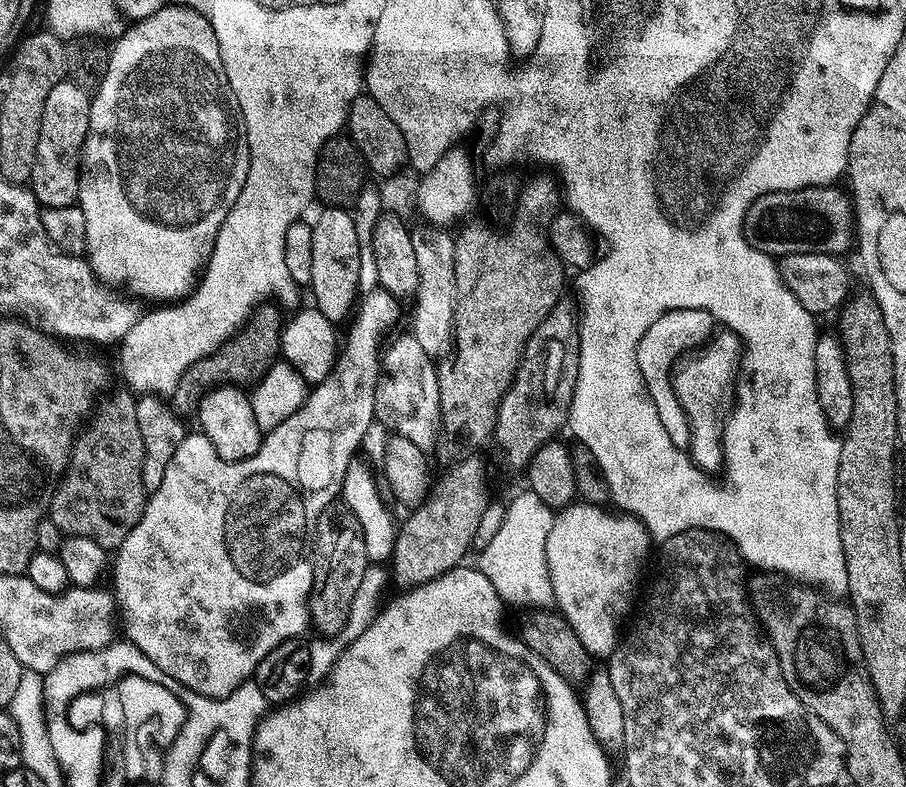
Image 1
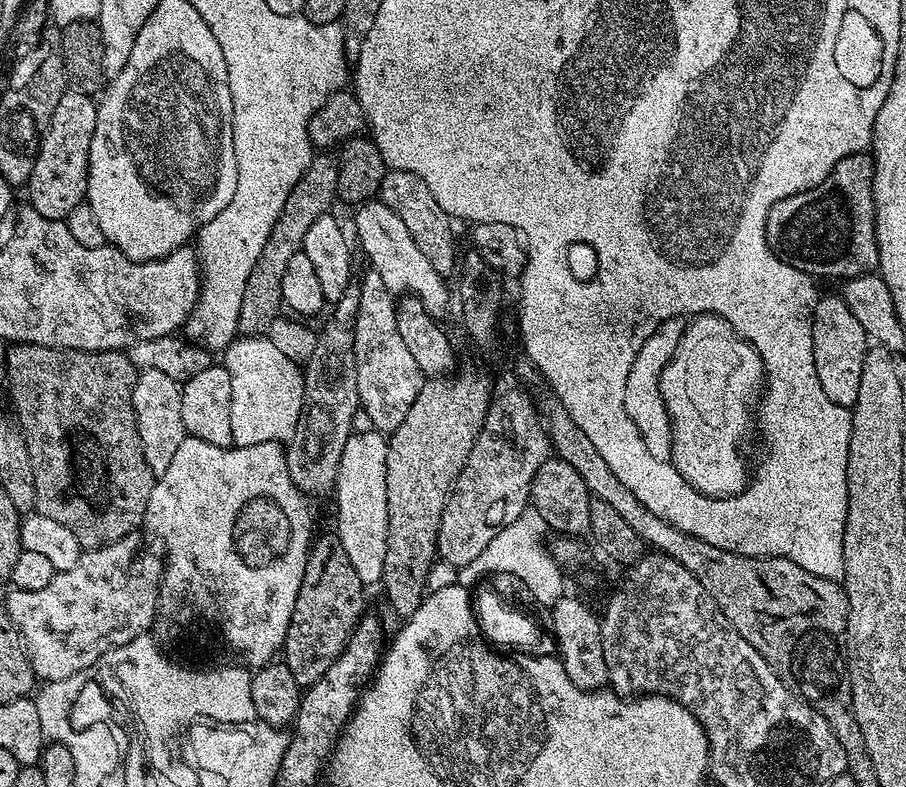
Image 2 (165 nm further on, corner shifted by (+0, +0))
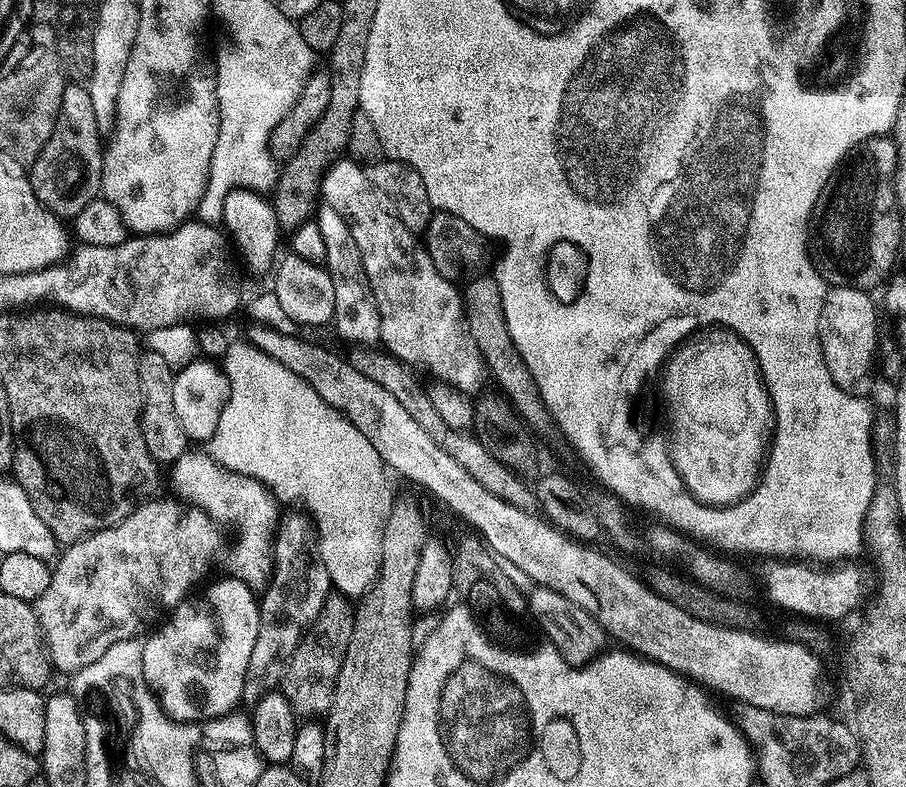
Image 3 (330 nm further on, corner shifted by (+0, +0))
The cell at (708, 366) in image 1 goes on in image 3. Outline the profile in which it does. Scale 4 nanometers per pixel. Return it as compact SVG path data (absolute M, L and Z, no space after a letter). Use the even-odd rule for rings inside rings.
M725 333L703 335L700 340L692 343L691 347L684 348L684 351L676 356L676 360L673 360L672 372L668 372L668 401L667 410L669 412L670 425L676 431L676 438L669 444L668 448L672 464L689 493L701 504L707 504L709 507L727 507L729 504L734 504L740 499L745 499L759 481L762 465L775 425L771 400L763 384L763 376L760 374L760 367L757 366L756 356L752 348L741 337Z

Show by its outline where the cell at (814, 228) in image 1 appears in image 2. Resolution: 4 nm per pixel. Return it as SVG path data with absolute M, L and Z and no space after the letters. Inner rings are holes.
M863 151L842 158L818 186L802 190L790 198L782 198L782 202L774 202L774 206L770 206L770 214L766 214L766 238L775 256L816 278L840 276L845 281L855 276L865 276L867 272L876 272L876 215L871 155Z

